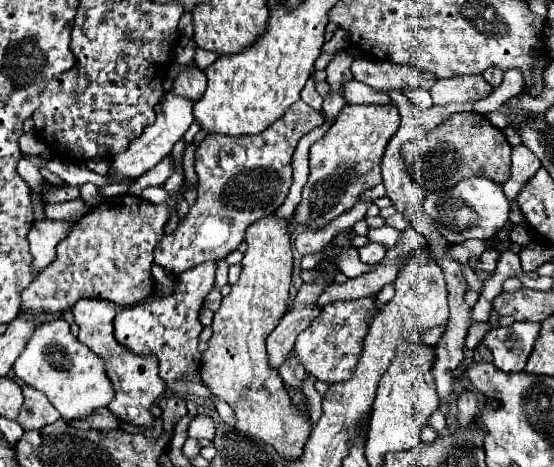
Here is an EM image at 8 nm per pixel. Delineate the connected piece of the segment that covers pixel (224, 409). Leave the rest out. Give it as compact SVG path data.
M215 399L216 410L221 417L221 419L230 427L234 428L235 425L235 415L232 408L225 402Z

